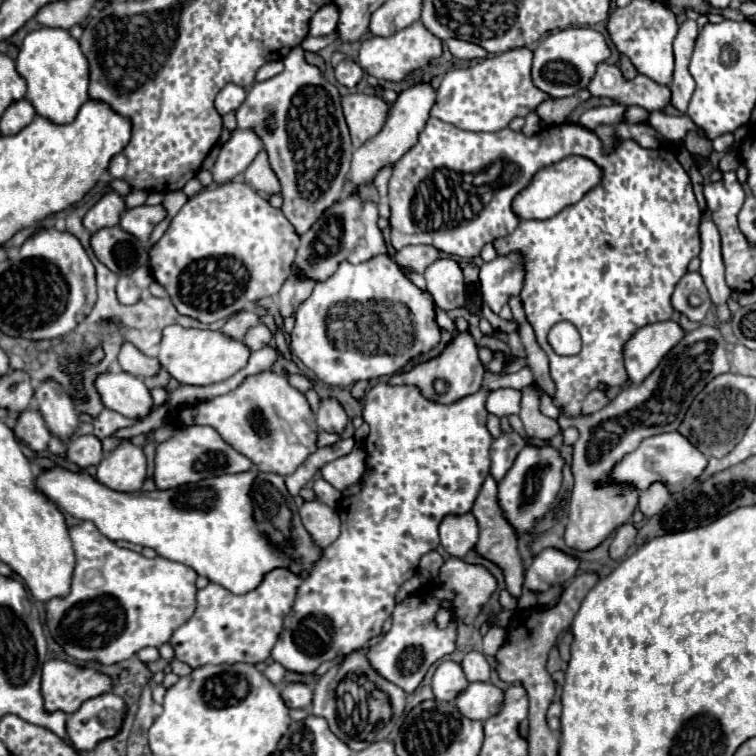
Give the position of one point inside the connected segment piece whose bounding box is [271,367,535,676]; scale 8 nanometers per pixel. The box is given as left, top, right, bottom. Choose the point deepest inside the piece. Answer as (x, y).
(425, 459)

